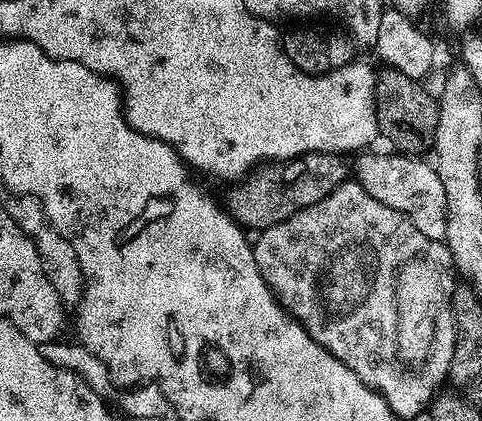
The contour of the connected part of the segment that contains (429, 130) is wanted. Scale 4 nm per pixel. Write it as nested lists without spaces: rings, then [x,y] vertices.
[[[391,69],[379,72],[376,80],[376,125],[381,136],[384,135],[393,143],[397,152],[413,157],[424,157],[435,148],[436,130],[438,129],[438,113],[440,104],[437,96],[432,95],[425,89],[419,79],[406,77],[406,73],[398,73]]]

